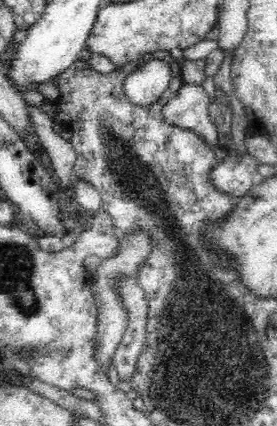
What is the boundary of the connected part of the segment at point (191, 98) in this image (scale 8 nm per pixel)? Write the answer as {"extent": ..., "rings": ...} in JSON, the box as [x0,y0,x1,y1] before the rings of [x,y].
{"extent":[162,83,218,147],"rings":[[[183,83],[176,96],[164,104],[162,116],[168,124],[201,134],[211,147],[217,144],[218,129],[210,117],[210,96],[201,85]]]}

